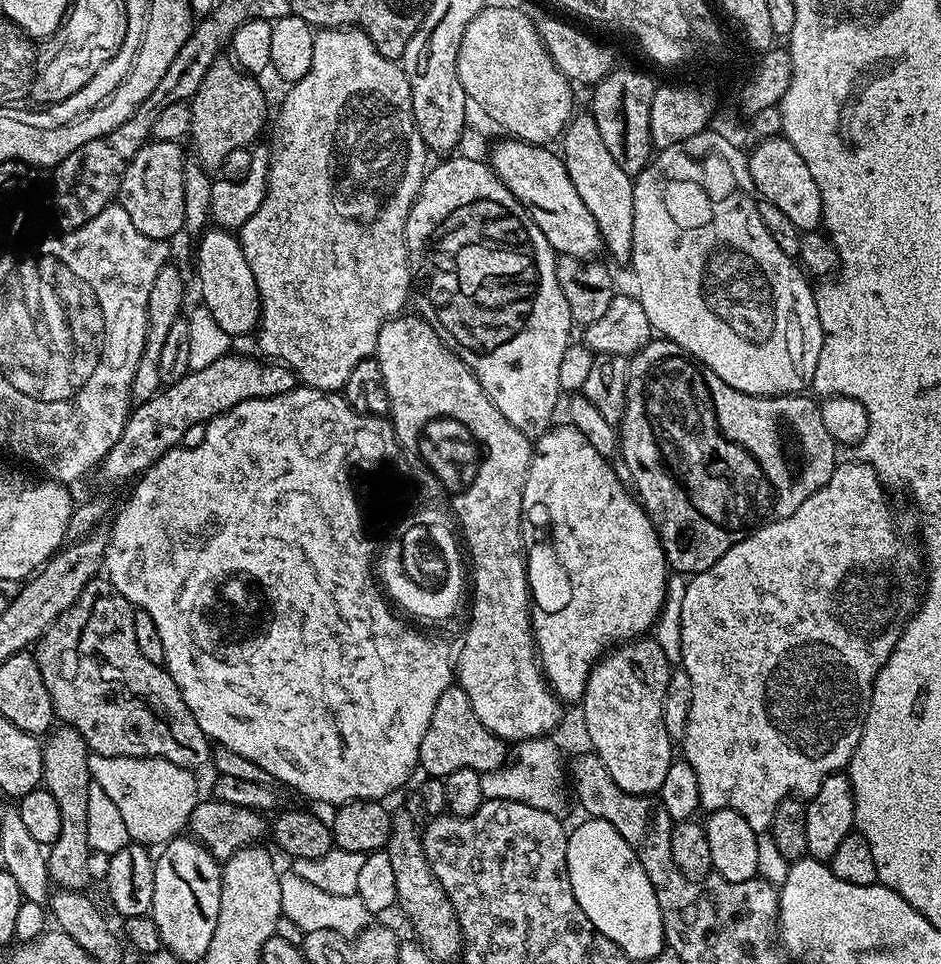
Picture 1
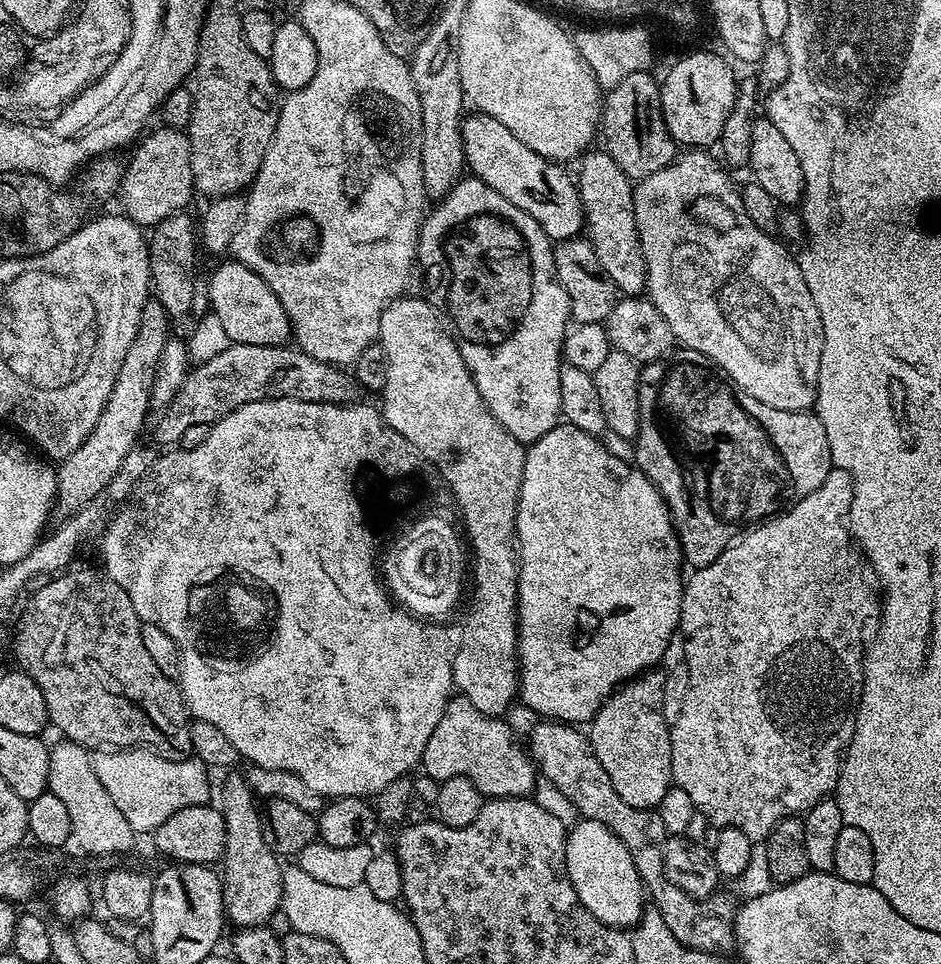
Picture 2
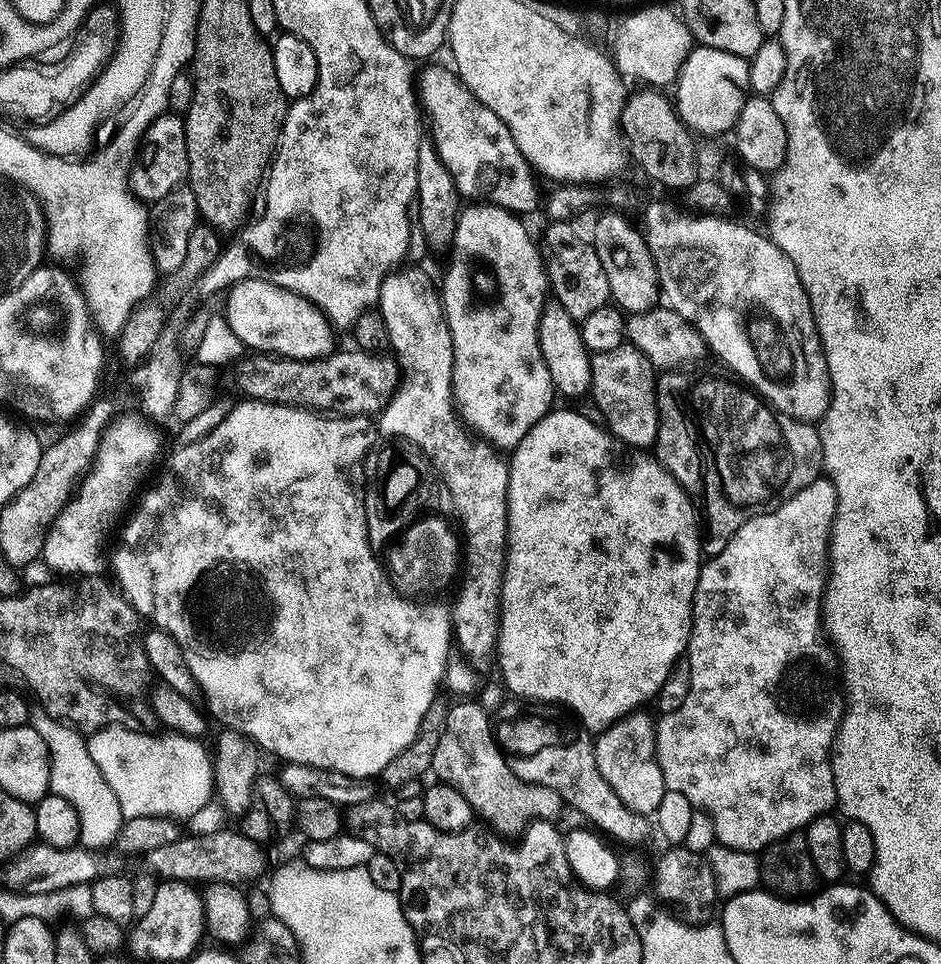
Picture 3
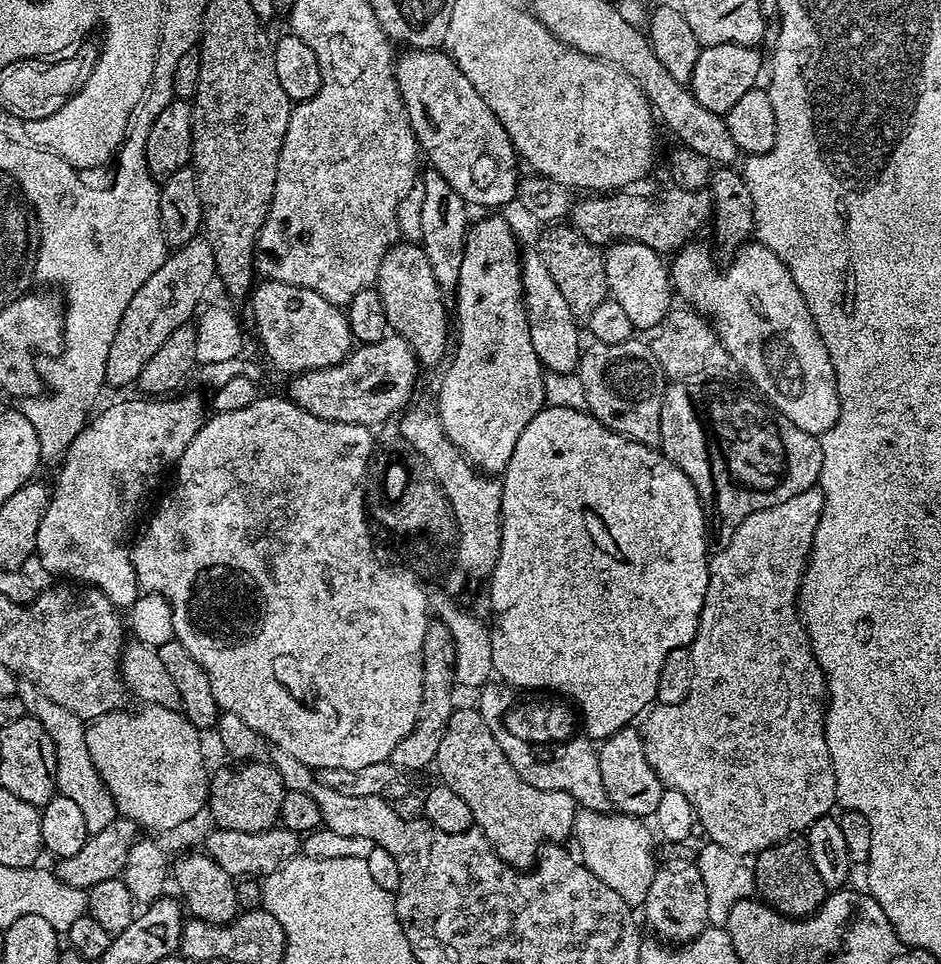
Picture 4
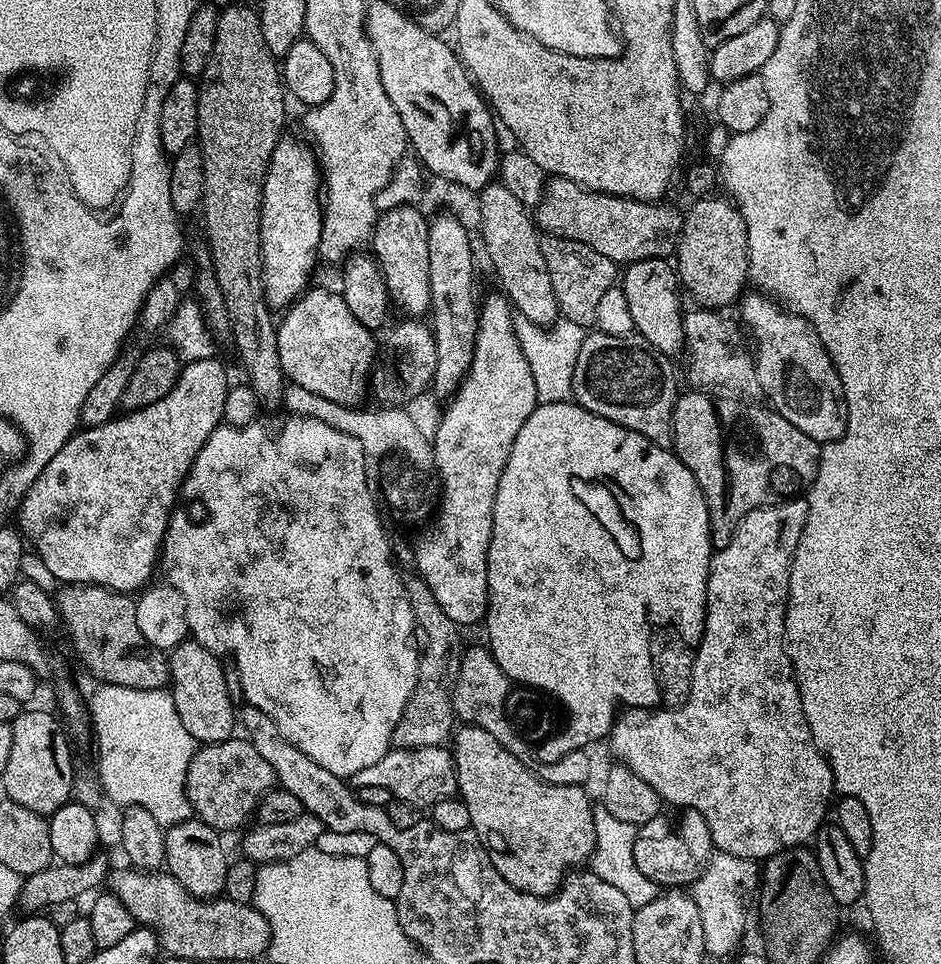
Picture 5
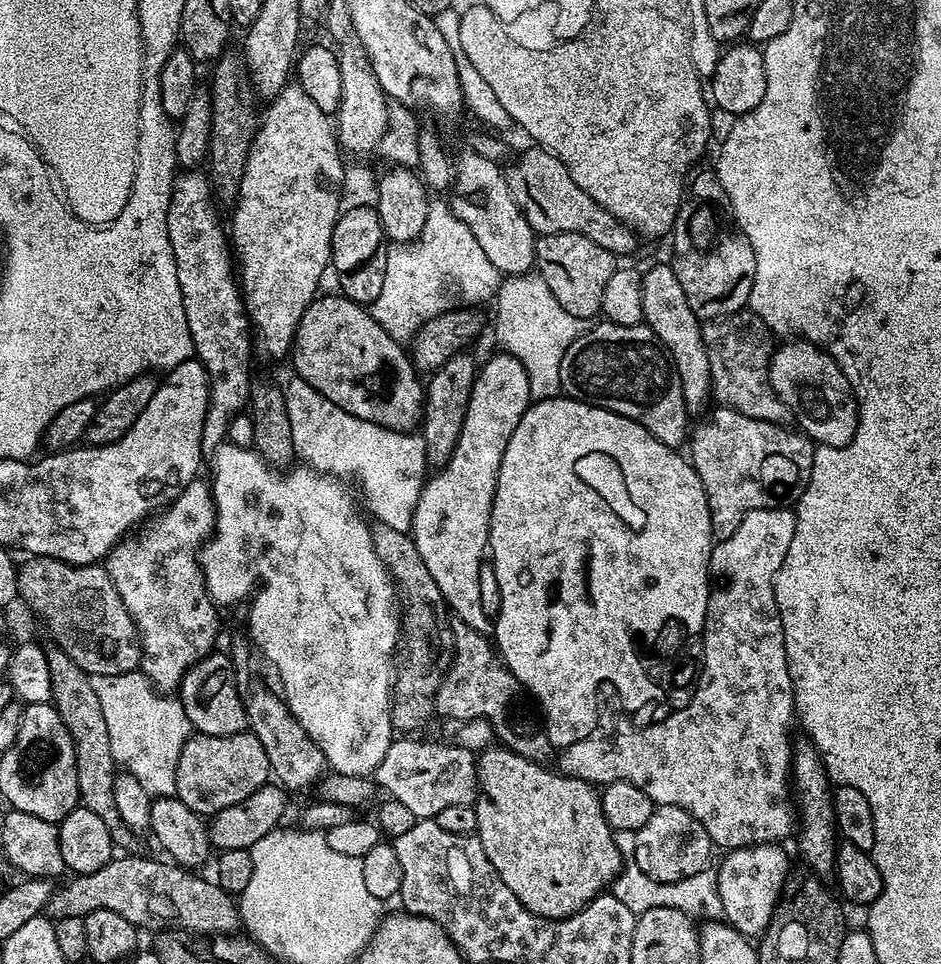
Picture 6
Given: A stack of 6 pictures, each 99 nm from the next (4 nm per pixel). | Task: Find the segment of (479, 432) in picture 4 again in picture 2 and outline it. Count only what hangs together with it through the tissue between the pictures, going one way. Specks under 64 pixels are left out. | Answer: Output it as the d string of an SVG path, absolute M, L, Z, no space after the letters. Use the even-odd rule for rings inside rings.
M461 178L435 204L436 209L433 212L431 209L420 223L420 236L416 239L419 267L424 267L425 278L436 284L435 303L450 325L488 413L518 443L533 444L562 420L560 365L570 313L566 290L562 290L556 277L553 241L530 214L518 210L518 206L506 202L498 190L490 190L490 186L475 178Z

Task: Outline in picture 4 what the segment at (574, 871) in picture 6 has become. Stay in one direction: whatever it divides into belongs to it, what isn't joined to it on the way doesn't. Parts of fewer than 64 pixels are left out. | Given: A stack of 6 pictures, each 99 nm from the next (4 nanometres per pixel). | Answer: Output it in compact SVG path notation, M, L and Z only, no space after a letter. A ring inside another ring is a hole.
M457 707L453 711L450 722L446 722L446 734L442 734L434 768L435 771L440 771L439 779L442 783L450 786L450 790L458 793L466 802L466 806L470 806L473 825L484 833L498 858L505 860L510 868L531 869L537 863L540 849L545 844L560 844L567 836L569 839L573 835L578 811L576 800L565 792L538 790L538 786L530 786L530 782L521 778L506 760L506 755L502 754L494 734L475 707Z

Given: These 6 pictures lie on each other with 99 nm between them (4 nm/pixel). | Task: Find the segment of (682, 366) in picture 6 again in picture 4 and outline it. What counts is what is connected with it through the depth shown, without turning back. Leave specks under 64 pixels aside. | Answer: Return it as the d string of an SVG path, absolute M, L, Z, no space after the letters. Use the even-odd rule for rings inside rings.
M618 240L603 249L608 296L622 306L633 329L655 329L674 304L674 289L669 265L661 253L638 241Z

